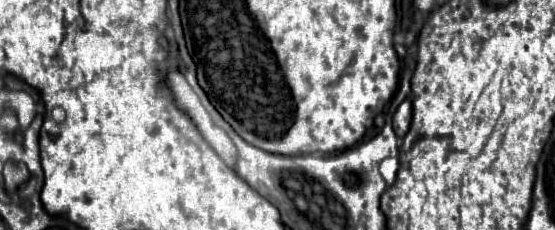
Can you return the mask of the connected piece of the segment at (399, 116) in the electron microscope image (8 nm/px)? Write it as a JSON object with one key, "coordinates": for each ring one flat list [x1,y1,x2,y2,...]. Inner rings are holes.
{"coordinates":[[404,100,394,114,394,132,402,138,408,132,410,122,412,122,412,102]]}

